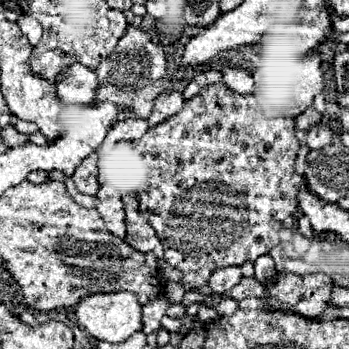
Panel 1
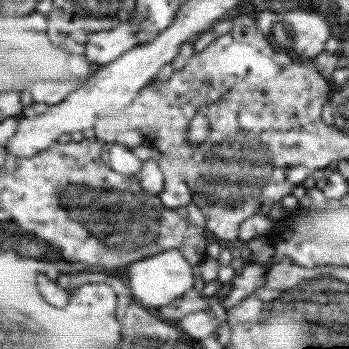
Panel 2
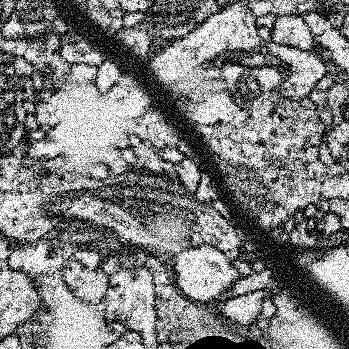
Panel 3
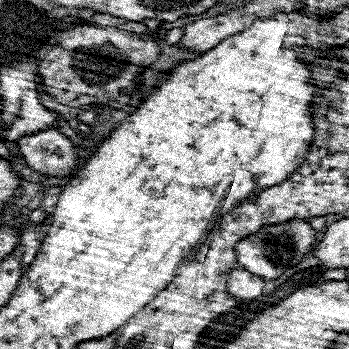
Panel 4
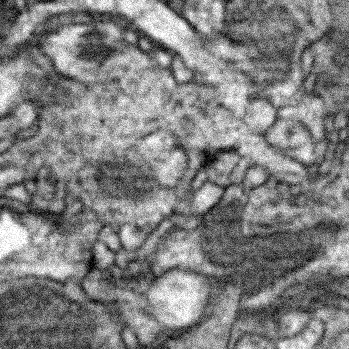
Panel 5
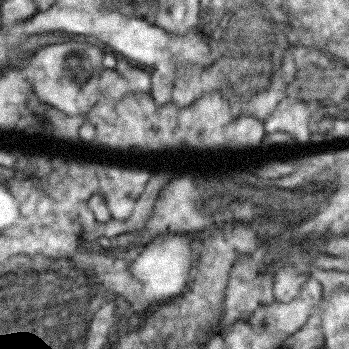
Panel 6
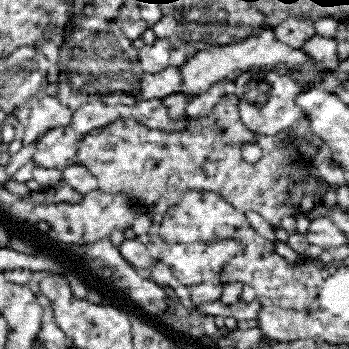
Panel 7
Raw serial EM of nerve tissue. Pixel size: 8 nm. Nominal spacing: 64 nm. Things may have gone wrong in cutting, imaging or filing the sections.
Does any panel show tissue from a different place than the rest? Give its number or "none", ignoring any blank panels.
4

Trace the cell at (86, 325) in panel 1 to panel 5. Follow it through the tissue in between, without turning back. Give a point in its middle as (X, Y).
(178, 300)

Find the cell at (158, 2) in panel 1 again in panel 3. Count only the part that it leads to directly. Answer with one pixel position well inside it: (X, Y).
(130, 1)

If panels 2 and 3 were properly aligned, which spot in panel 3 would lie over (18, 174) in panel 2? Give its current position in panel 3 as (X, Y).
(19, 192)

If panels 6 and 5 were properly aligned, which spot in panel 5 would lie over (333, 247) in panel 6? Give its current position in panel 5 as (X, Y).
(338, 285)

